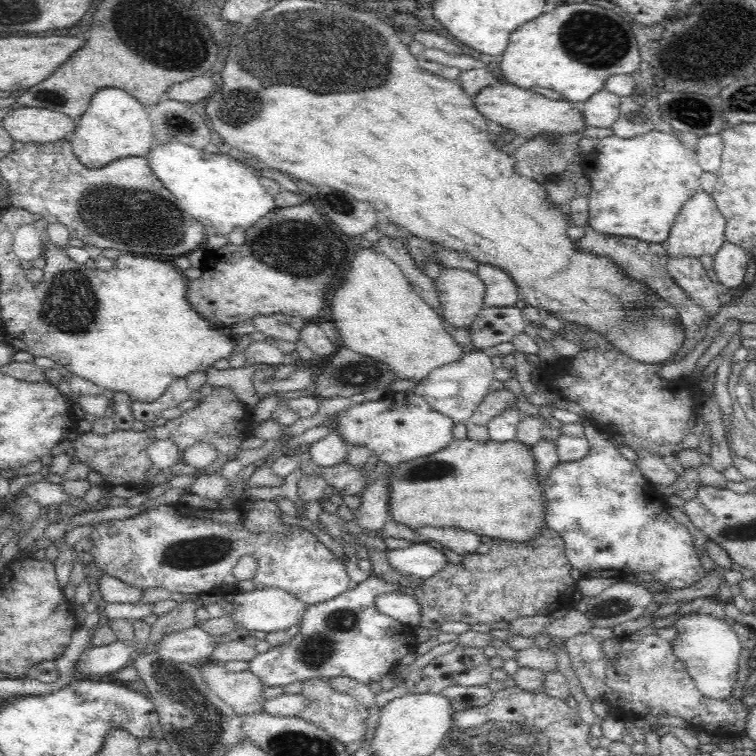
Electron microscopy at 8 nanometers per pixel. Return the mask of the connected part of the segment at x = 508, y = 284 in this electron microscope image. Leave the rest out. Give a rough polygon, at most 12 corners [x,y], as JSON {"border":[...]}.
{"border":[[480,263],[490,307],[515,306],[518,285],[506,271]]}

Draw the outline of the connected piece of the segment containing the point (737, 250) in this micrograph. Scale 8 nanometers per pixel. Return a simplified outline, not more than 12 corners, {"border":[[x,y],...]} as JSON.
{"border":[[725,240],[713,255],[719,282],[740,286],[751,258]]}

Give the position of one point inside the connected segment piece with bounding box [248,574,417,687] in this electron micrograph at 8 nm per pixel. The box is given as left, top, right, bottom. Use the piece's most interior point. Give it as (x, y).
(347, 635)

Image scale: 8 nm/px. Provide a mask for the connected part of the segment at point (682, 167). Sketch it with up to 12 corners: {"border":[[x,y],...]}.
{"border":[[672,130],[597,138],[588,225],[664,243],[699,190]]}

